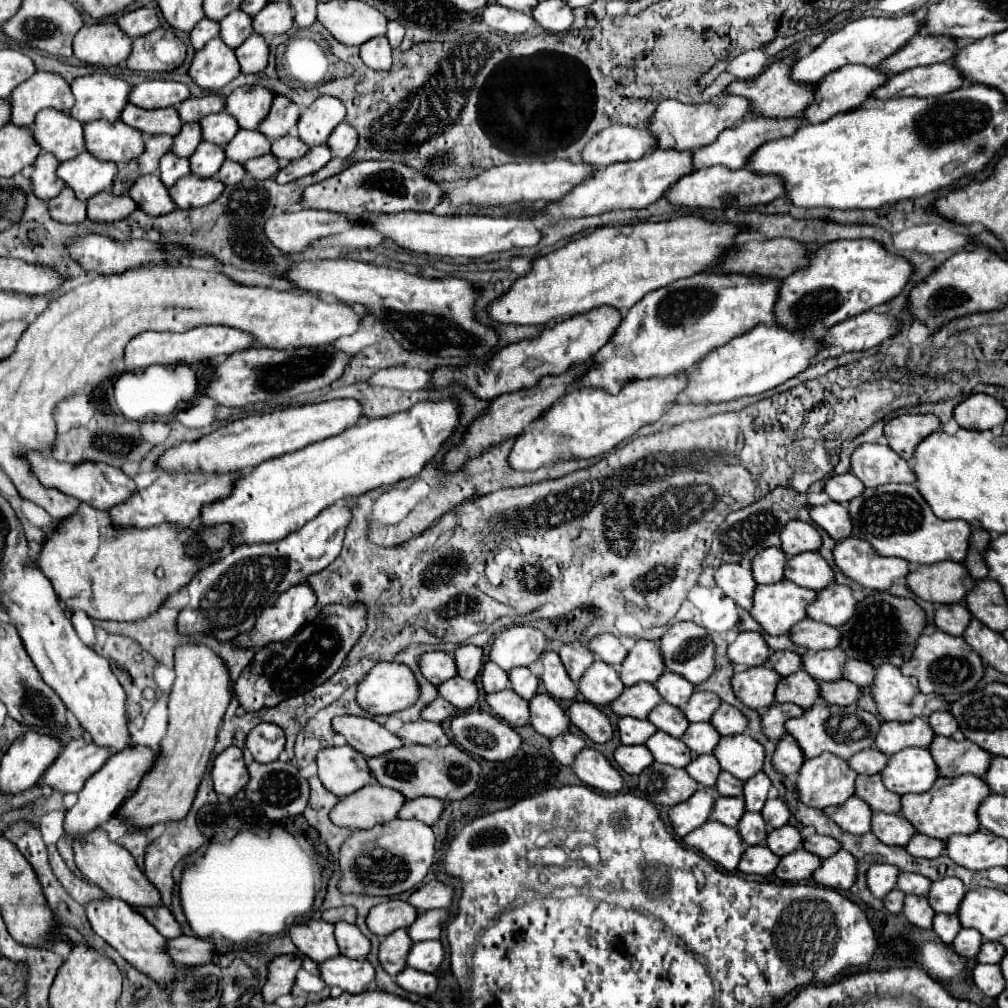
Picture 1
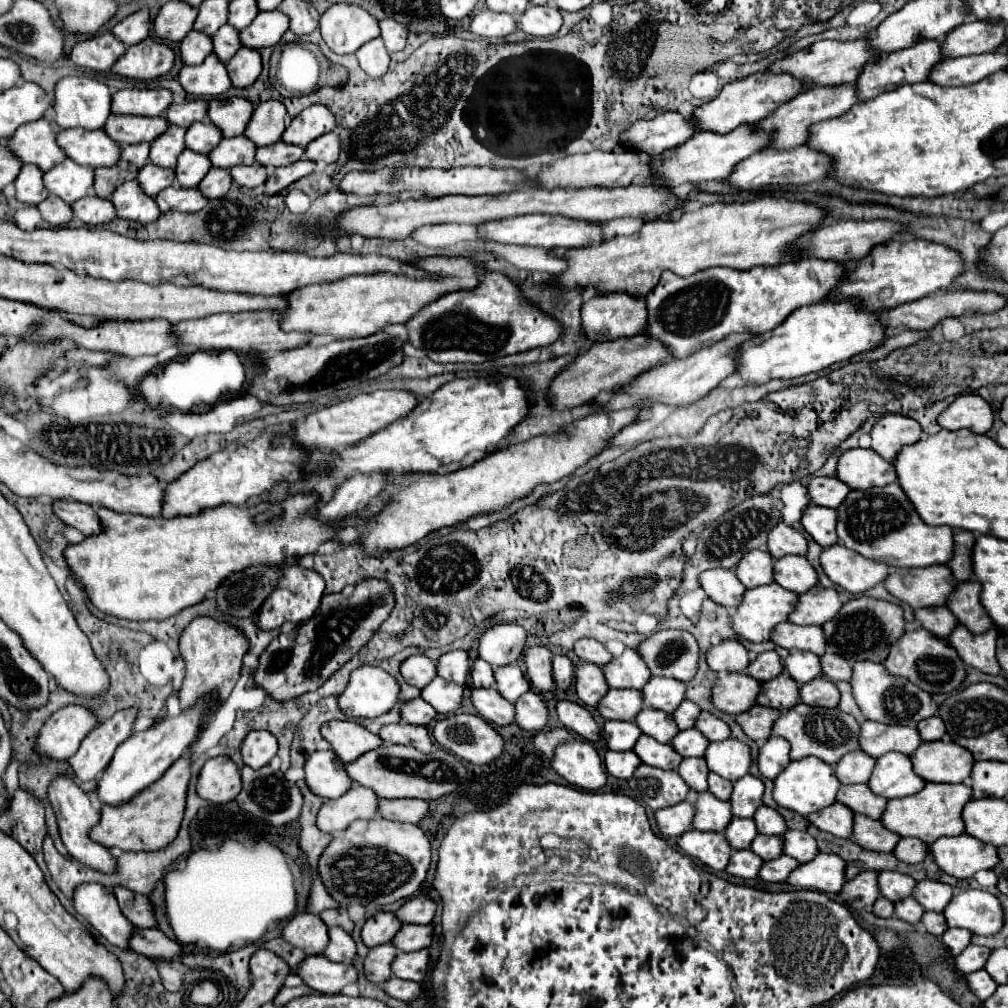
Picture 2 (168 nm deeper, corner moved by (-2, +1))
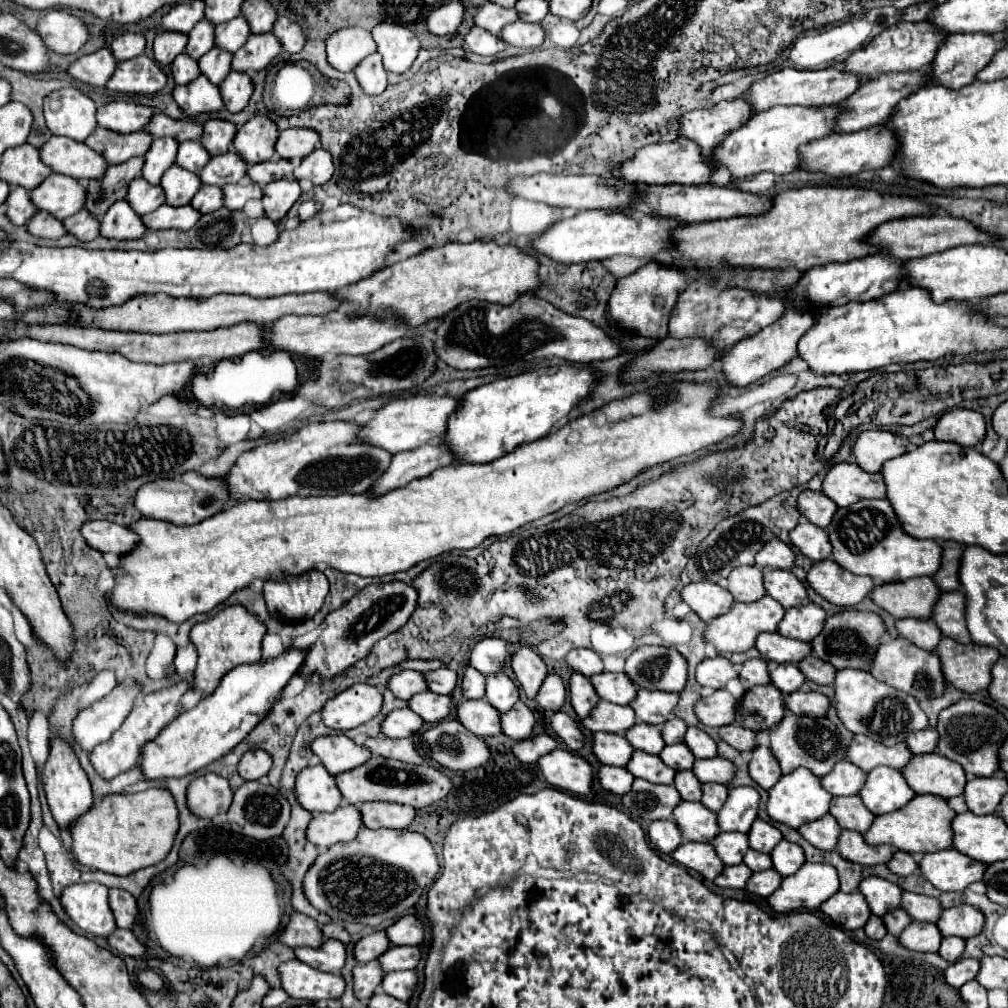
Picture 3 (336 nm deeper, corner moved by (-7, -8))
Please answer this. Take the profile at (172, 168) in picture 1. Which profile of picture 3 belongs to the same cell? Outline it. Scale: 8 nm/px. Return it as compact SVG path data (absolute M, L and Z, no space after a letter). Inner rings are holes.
M135 178L129 186L127 200L133 206L133 210L143 216L149 214L151 210L157 210L165 202L165 192L161 190L161 186L145 182L145 178Z

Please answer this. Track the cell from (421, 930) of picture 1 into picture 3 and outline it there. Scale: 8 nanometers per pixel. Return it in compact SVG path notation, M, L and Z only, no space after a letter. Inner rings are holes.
M391 946L379 960L381 960L383 972L393 972L393 970L417 968L419 958L421 958L419 946Z

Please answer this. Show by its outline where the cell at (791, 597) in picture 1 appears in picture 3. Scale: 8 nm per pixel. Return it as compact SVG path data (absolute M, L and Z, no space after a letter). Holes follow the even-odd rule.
M763 596L757 602L737 602L727 614L715 618L709 622L705 638L715 644L715 648L725 654L725 652L747 652L755 648L755 640L761 632L777 632L777 626L781 618L785 616L785 608L779 602L773 602L771 596Z

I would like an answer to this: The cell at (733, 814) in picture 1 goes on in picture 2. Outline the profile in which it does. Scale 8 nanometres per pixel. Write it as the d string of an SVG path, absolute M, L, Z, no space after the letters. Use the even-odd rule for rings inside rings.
M704 791L698 793L696 803L694 803L694 821L692 827L698 831L724 831L728 821L732 819L732 811L728 801L720 801L716 797L712 797L712 793Z

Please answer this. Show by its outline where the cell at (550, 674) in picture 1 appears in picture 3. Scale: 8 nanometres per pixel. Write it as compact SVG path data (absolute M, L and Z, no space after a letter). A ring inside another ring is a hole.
M523 646L513 654L511 668L517 676L519 686L527 694L527 698L535 698L547 676L547 666L545 666L543 658L529 646Z

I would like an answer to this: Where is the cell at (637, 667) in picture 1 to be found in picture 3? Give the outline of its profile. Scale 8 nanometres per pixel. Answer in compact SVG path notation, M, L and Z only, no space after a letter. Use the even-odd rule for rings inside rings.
M625 672L595 674L591 676L591 684L595 692L599 694L599 698L613 702L613 704L629 704L639 692L639 686Z

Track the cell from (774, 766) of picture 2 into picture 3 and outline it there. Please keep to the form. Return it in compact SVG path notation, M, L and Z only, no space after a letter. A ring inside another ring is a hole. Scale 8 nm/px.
M757 746L753 750L753 758L749 762L749 776L765 790L769 790L781 776L781 766L777 762L777 758L771 754L769 748Z

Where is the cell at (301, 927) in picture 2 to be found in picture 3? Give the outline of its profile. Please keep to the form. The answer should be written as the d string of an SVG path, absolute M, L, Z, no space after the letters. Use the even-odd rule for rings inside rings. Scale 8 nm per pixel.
M299 912L291 916L289 924L279 934L279 940L289 948L303 948L303 946L319 948L325 942L321 926L313 918Z

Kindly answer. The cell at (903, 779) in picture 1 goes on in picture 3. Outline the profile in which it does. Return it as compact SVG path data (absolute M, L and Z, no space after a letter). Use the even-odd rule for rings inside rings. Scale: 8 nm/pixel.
M877 766L869 772L859 796L865 802L865 806L879 816L903 808L907 802L915 798L915 792L905 782L901 770Z

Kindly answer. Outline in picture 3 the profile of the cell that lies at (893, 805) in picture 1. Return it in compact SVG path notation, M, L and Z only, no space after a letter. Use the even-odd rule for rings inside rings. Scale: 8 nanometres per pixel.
M847 796L847 798L833 798L831 810L829 810L841 828L845 830L857 830L867 832L875 820L875 814L871 814L859 796Z

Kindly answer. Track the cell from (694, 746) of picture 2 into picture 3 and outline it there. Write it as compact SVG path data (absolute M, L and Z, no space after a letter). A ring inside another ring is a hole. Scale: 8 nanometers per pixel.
M683 742L681 744L673 744L673 746L665 746L659 754L659 758L675 768L675 770L691 770L693 764L695 764L695 754L691 754L689 746L685 746Z

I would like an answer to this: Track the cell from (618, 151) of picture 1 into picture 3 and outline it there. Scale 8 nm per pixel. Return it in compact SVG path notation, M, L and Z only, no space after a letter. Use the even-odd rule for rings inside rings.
M741 98L731 102L719 102L713 108L705 110L691 110L679 116L679 138L689 138L697 142L697 146L705 152L719 146L725 136L729 136L737 126L743 126L751 118L749 104Z

